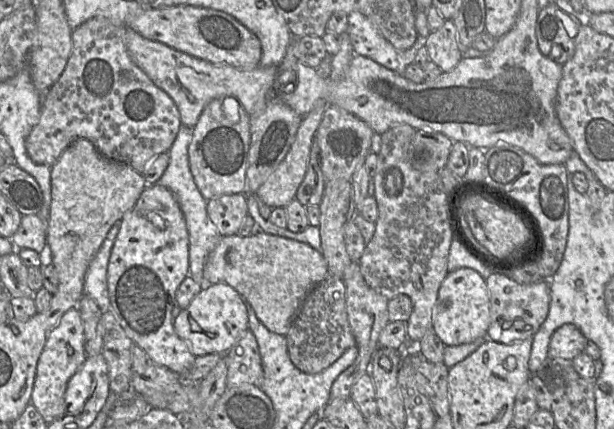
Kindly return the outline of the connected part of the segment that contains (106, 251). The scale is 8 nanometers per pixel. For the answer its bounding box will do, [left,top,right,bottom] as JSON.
[84,220,120,311]

